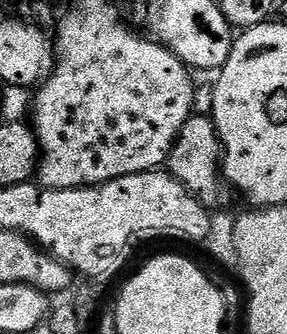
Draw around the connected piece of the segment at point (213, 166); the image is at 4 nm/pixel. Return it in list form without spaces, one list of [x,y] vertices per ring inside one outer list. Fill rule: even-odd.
[[[193,113],[186,125],[182,125],[176,143],[168,154],[166,167],[202,206],[208,208],[209,212],[224,211],[231,205],[233,192],[222,174],[220,138],[209,116]]]

